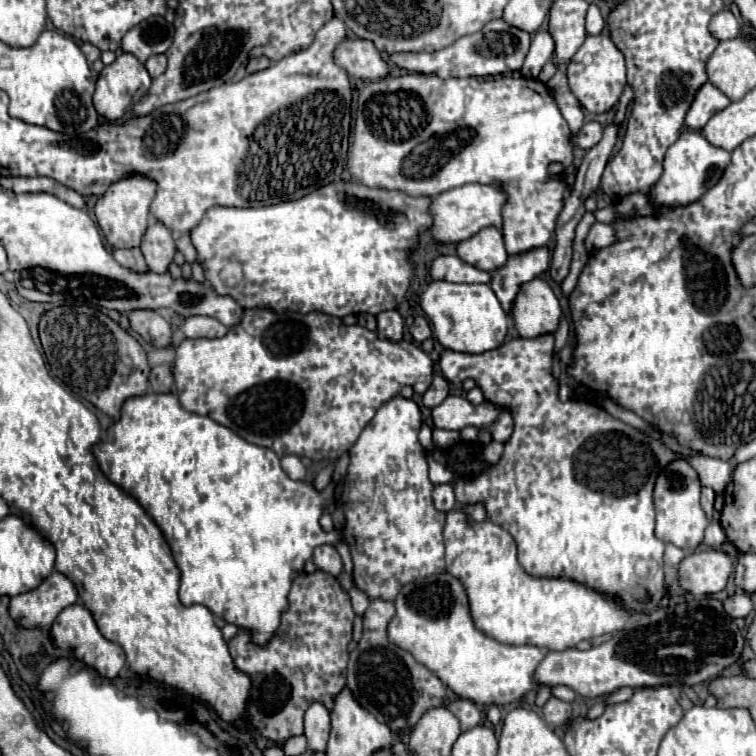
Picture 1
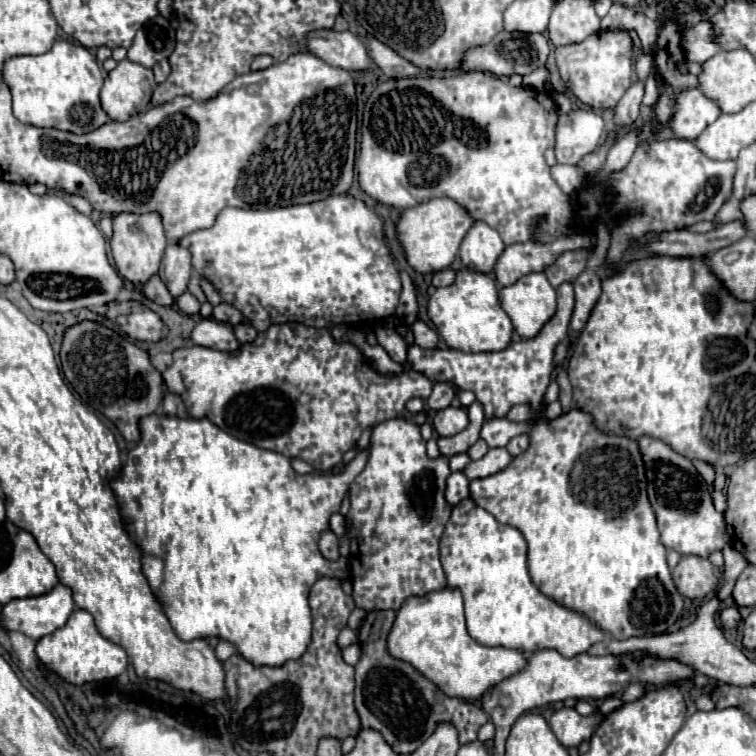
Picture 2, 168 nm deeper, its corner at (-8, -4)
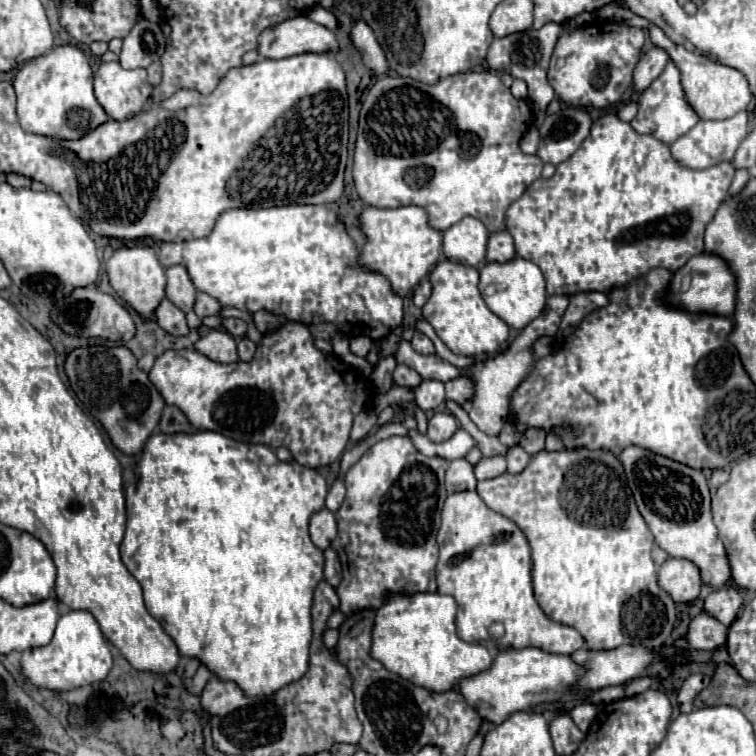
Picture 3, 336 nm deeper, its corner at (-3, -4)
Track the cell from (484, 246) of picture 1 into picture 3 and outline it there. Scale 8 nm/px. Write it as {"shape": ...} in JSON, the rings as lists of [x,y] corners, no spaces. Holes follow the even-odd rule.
{"shape":[[[465,216],[443,232],[443,254],[451,262],[479,268],[485,262],[487,236],[489,232],[481,220]]]}

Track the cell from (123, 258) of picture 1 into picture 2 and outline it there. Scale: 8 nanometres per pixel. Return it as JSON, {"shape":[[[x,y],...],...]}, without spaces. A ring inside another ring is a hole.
{"shape":[[[154,274],[146,284],[144,284],[144,296],[154,300],[156,304],[162,304],[162,306],[170,306],[174,302],[174,298],[170,296],[170,292],[166,290],[164,282],[158,278],[158,274]]]}

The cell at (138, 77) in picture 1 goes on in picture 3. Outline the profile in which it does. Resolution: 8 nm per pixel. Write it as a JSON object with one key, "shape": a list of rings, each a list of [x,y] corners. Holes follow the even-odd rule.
{"shape":[[[105,62],[95,74],[95,96],[113,120],[127,120],[139,114],[147,92],[145,70],[125,70],[119,62]]]}

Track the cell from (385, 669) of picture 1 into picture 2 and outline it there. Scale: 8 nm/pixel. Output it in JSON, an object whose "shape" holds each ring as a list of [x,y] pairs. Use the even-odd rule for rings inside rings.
{"shape":[[[394,610],[370,612],[358,632],[358,644],[362,658],[356,664],[356,692],[354,706],[366,728],[382,732],[384,740],[394,748],[396,754],[412,754],[436,728],[438,722],[450,722],[458,728],[460,744],[476,740],[480,726],[488,722],[484,710],[466,700],[448,698],[434,682],[422,676],[412,664],[394,658],[386,648],[386,638],[396,620]]]}

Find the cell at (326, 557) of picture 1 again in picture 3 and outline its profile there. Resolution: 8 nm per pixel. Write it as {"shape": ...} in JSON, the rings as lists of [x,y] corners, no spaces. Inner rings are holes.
{"shape":[[[321,508],[319,512],[315,512],[309,520],[309,534],[317,548],[321,548],[321,550],[329,548],[331,540],[337,536],[335,514],[327,508]]]}

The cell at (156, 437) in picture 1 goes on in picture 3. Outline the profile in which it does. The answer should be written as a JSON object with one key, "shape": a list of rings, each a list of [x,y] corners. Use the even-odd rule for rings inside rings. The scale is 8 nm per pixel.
{"shape":[[[193,432],[193,434],[153,434],[141,454],[141,460],[135,468],[135,478],[125,492],[127,500],[127,530],[121,542],[121,558],[129,572],[143,586],[145,606],[159,620],[163,630],[173,638],[179,648],[179,654],[185,658],[197,658],[203,666],[209,668],[213,676],[223,682],[235,682],[245,696],[273,694],[287,684],[299,680],[309,668],[309,644],[313,636],[311,604],[313,590],[323,580],[323,552],[309,538],[309,518],[313,512],[325,506],[327,482],[325,478],[307,466],[291,462],[281,462],[275,452],[265,444],[247,444],[231,440],[217,432]]]}

